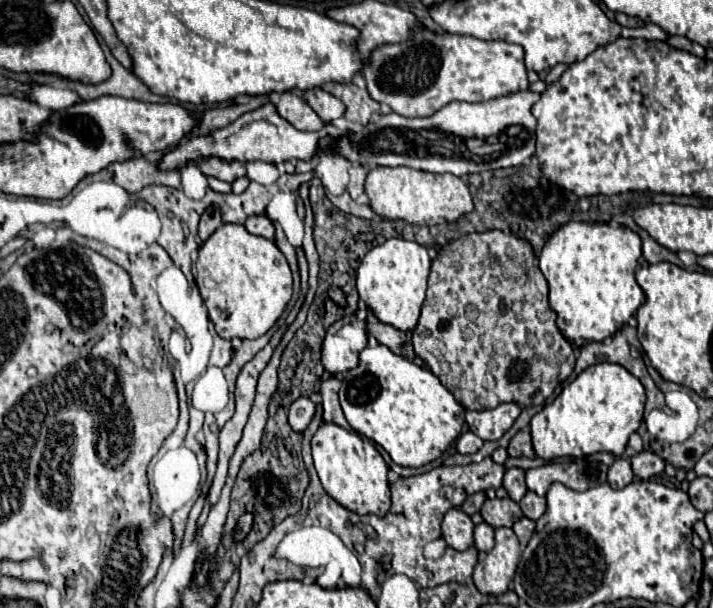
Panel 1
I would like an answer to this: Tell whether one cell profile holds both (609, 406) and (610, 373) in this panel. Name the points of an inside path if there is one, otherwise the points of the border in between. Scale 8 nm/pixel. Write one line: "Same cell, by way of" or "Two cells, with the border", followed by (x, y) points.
Same cell, by way of (610, 405)

